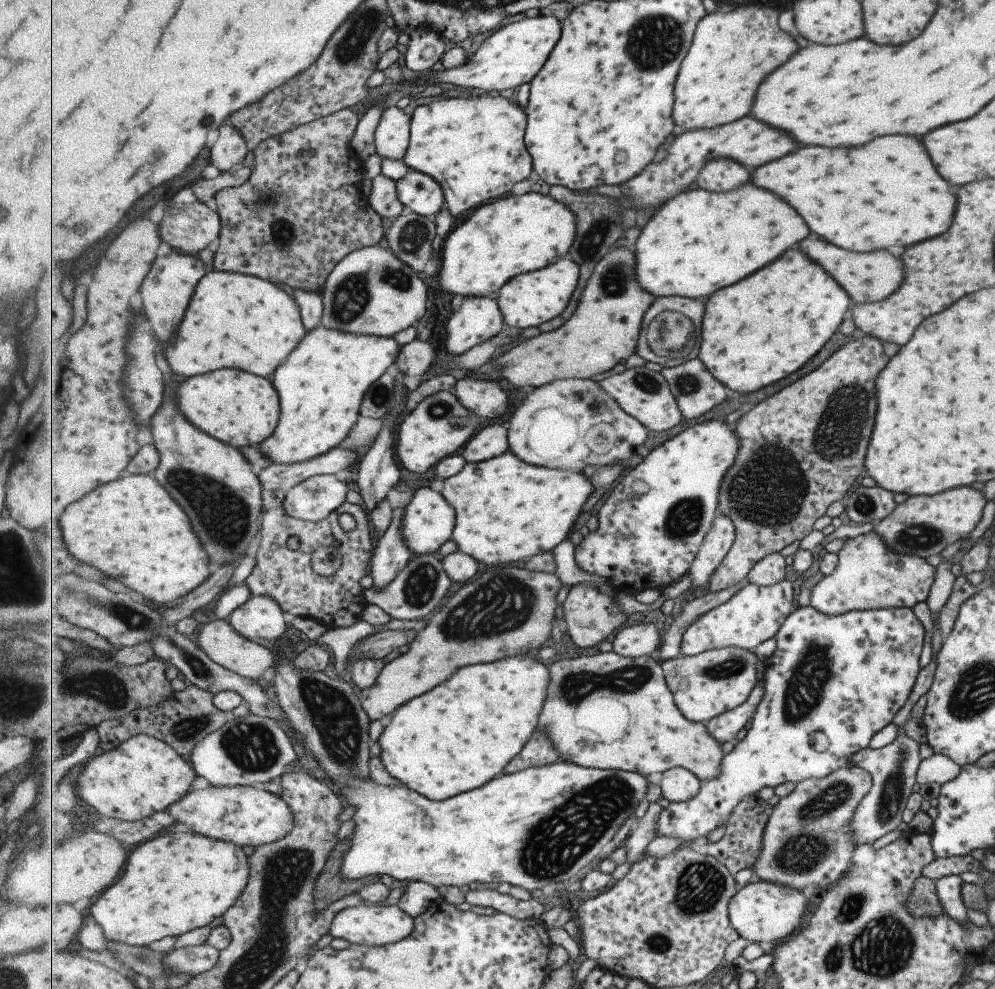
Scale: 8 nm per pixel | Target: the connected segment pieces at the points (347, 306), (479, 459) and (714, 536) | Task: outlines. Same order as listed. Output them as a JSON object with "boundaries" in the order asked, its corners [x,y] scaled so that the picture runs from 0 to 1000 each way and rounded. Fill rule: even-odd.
{"boundaries":[[[[373,249],[353,255],[331,278],[325,294],[325,330],[331,333],[389,342],[411,330],[422,330],[429,315],[429,289],[393,251]]],[[[502,429],[488,430],[463,455],[469,468],[486,468],[513,455],[511,434]]],[[[723,518],[693,574],[698,593],[713,594],[716,582],[728,568],[729,562],[736,556],[739,546],[740,531],[733,522]]]]}

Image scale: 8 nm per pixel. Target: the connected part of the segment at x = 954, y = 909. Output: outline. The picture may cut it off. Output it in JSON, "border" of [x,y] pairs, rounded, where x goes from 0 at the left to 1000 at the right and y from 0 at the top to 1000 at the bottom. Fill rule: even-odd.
{"border":[[[964,885],[949,886],[943,888],[940,893],[940,904],[942,910],[946,912],[948,922],[954,925],[960,932],[966,936],[972,934],[972,924],[966,908],[966,894],[968,894]]]}

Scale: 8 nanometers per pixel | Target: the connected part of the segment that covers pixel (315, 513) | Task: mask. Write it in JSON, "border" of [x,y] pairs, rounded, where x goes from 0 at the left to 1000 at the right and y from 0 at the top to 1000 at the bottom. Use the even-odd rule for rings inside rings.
{"border":[[[317,480],[287,498],[284,512],[290,522],[321,528],[348,509],[349,495],[340,480]]]}

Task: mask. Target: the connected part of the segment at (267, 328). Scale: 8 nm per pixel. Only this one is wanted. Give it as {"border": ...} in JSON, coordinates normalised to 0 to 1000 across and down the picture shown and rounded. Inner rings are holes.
{"border":[[[213,273],[202,281],[178,342],[164,360],[175,378],[188,383],[225,372],[246,372],[270,382],[309,339],[302,308],[279,287],[264,280]]]}

